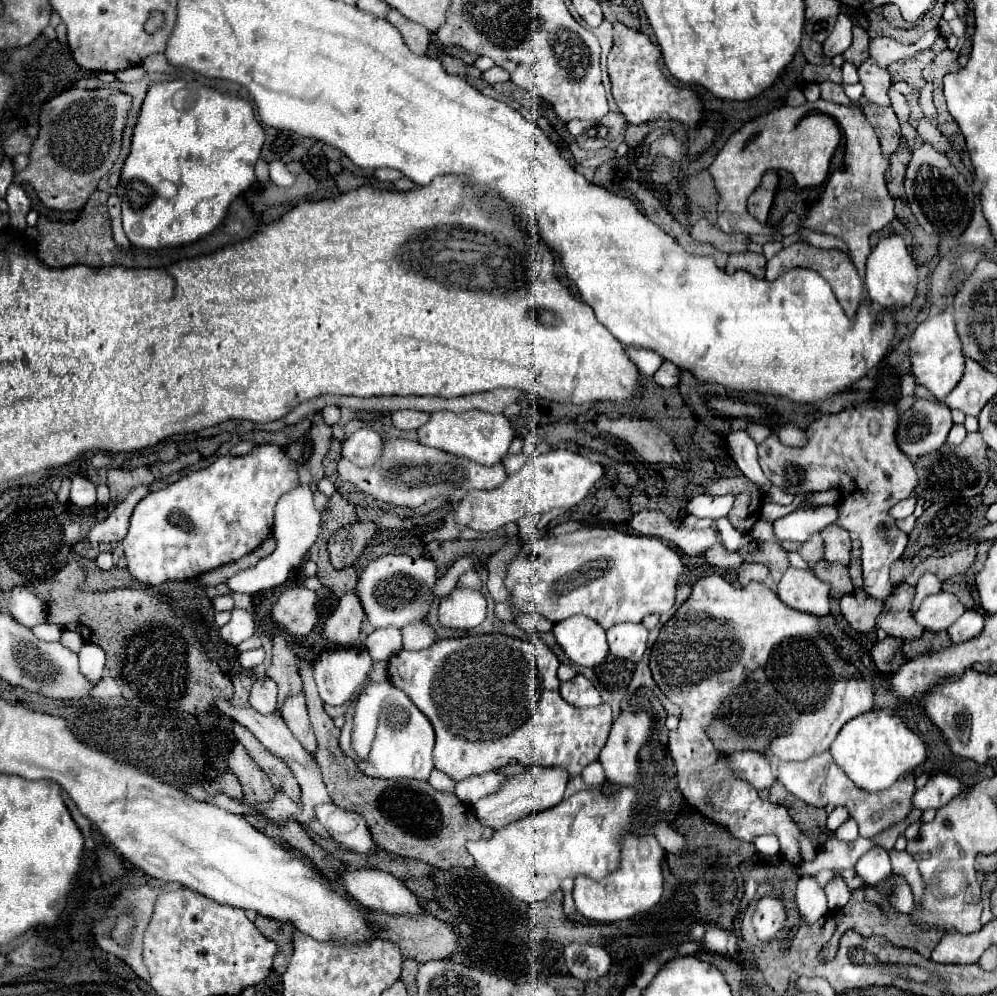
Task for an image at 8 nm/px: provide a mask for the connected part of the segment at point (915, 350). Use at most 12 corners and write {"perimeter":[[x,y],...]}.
{"perimeter":[[953,310],[911,334],[917,384],[945,398],[965,372]]}

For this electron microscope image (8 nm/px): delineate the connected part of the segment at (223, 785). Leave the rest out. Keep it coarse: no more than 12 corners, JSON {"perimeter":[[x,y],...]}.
{"perimeter":[[225,772],[211,788],[241,800],[241,784],[233,772]]}

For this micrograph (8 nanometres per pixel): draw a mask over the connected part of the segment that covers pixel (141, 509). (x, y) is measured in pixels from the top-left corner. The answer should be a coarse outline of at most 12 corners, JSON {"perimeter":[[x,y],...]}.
{"perimeter":[[279,446],[149,492],[123,540],[157,588],[253,552],[299,484]]}

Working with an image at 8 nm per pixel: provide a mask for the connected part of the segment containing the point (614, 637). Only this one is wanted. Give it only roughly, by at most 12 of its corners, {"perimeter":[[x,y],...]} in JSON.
{"perimeter":[[643,624],[607,630],[609,652],[639,662],[649,632]]}

